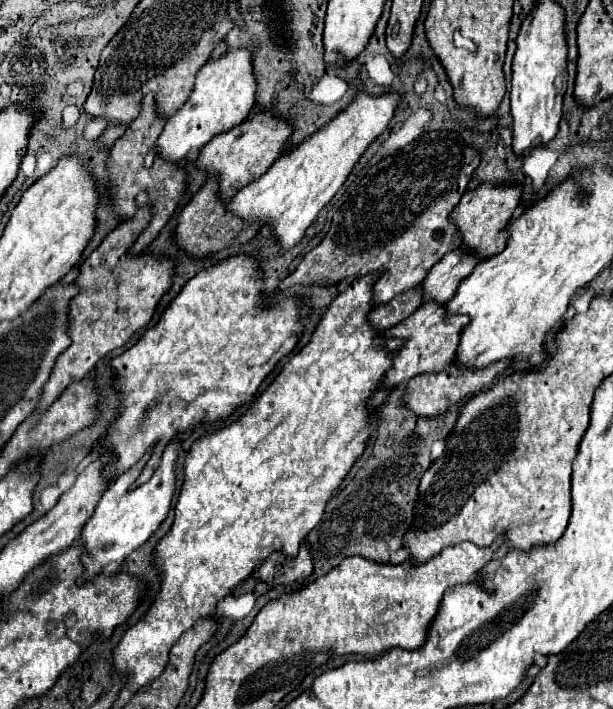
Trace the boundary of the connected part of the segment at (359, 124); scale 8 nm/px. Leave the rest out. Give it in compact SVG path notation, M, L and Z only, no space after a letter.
M401 91L385 95L357 93L357 97L343 111L339 111L331 123L321 127L299 145L291 147L273 163L273 167L269 167L269 171L233 195L229 209L243 221L263 219L265 225L275 229L281 251L289 251L301 241L305 229L315 221L317 213L347 181L365 149L387 129L399 103Z

